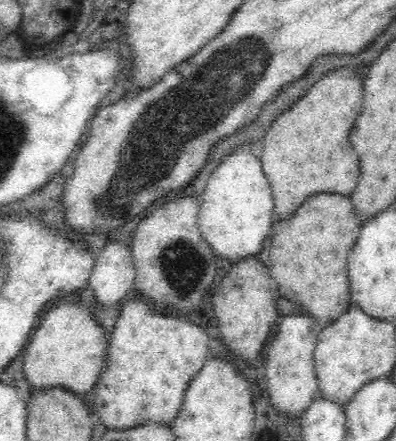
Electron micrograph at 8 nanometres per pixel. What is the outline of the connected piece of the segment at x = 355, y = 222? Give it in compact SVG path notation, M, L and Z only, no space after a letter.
M314 191L294 209L290 217L288 215L284 219L280 217L275 216L271 223L272 237L268 247L270 273L274 278L275 289L282 297L309 309L315 319L331 321L347 309L351 293L348 291L347 256L355 237L358 236L358 227L362 223L353 199L351 195L344 195L344 193Z

